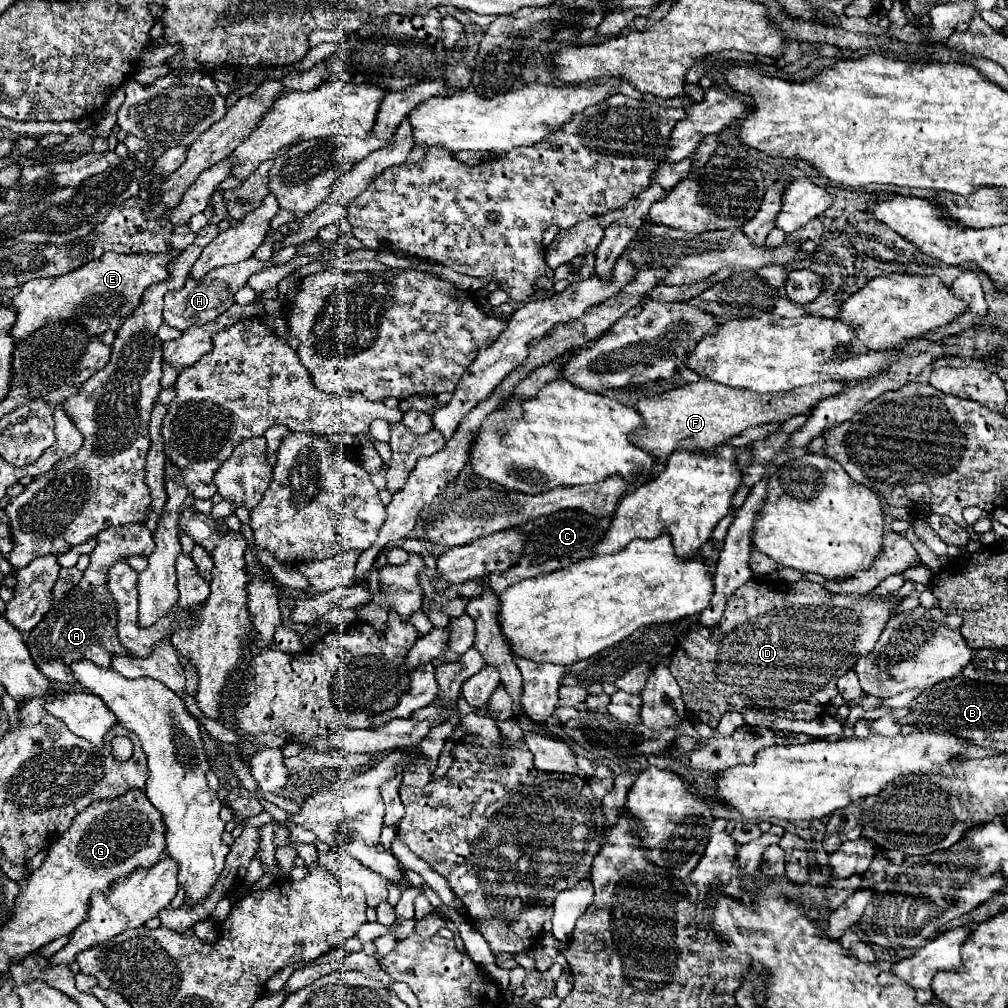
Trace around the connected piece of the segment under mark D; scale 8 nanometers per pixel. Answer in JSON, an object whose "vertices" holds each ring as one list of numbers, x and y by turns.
{"vertices":[[749,580,727,602,717,628,705,628,703,624,689,626,671,654,673,660,669,668,683,690,687,710,711,728,717,728,719,718,727,710,743,712,745,708,771,712,787,720,811,722,819,718,823,706,837,696,837,680,849,672,861,656,873,650,889,620,889,612,897,604,899,600,881,596,869,600,861,594,829,594,821,584,805,580]]}

